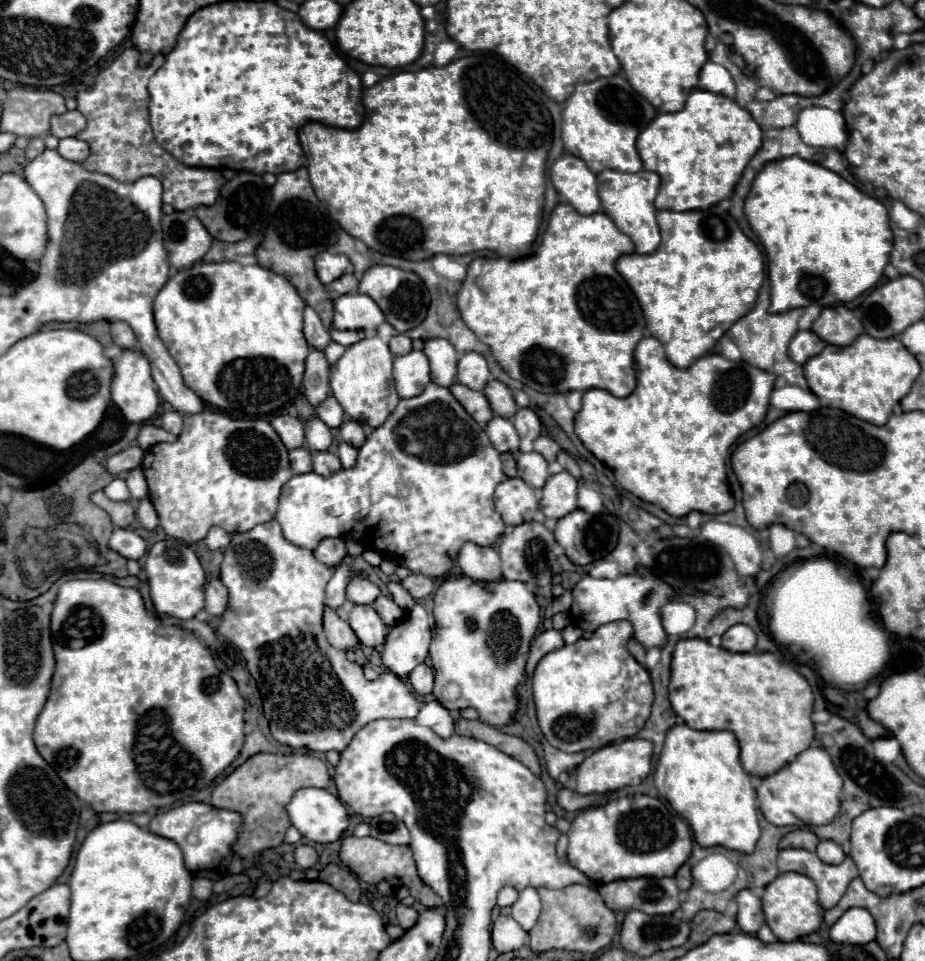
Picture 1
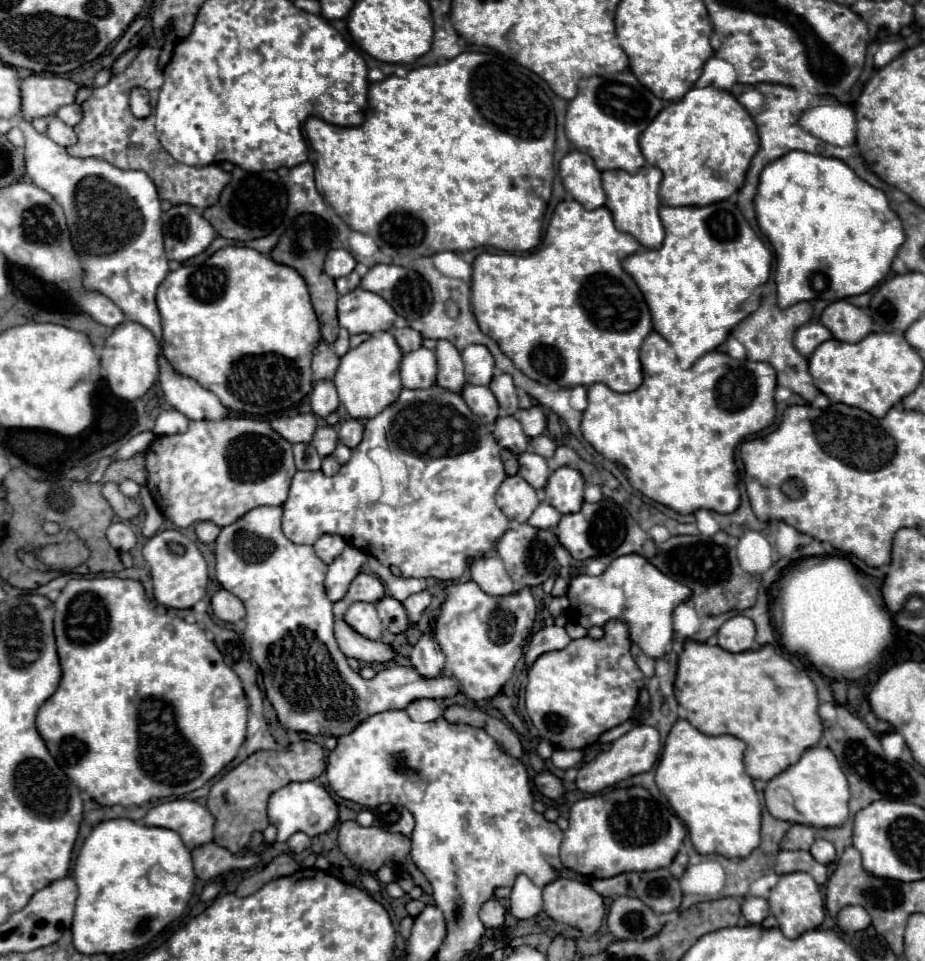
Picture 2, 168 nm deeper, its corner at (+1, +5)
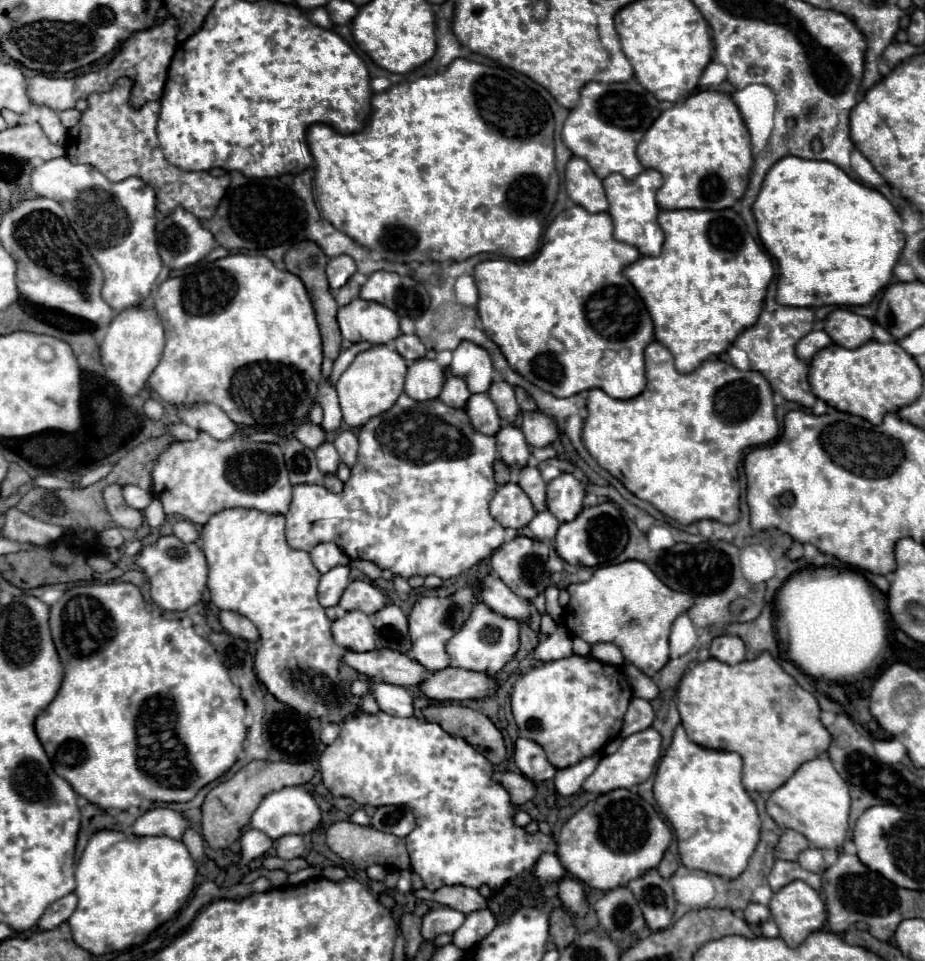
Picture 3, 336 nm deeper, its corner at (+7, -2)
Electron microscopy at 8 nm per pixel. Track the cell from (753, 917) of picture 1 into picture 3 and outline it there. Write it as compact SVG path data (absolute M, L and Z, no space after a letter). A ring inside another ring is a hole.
M749 904L747 908L745 908L745 920L749 922L749 924L761 924L761 922L765 922L765 920L769 920L769 908L767 906L763 906L763 904Z

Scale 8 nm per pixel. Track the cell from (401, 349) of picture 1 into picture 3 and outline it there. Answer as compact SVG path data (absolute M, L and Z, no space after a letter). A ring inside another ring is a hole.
M401 334L397 340L395 340L395 350L409 362L415 362L419 358L425 356L425 346L423 342L417 338L417 336L407 336L407 334Z

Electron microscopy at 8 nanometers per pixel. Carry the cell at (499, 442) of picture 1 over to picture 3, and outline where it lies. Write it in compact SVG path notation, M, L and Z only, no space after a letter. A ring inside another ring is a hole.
M505 426L497 434L497 450L501 460L511 468L525 468L531 456L531 446L527 444L523 432L515 426Z

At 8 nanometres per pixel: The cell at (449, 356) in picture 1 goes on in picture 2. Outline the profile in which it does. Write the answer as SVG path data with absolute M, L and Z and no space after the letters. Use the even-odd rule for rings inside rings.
M439 339L435 347L435 357L437 357L437 385L443 389L455 389L455 393L459 393L465 385L463 361L459 351L451 341Z

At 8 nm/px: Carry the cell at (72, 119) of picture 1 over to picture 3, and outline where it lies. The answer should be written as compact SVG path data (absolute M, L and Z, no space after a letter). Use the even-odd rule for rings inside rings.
M75 108L63 110L63 112L59 112L59 116L61 116L61 122L65 124L65 128L73 128L81 120L81 112Z

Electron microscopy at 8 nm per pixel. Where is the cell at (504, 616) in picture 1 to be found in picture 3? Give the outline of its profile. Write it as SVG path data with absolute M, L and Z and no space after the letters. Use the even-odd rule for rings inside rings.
M477 602L477 608L473 608L473 616L465 622L465 628L461 628L461 632L457 632L453 640L449 640L451 666L489 674L497 674L513 658L517 648L519 648L517 620L497 616L491 608L485 608L483 602Z

